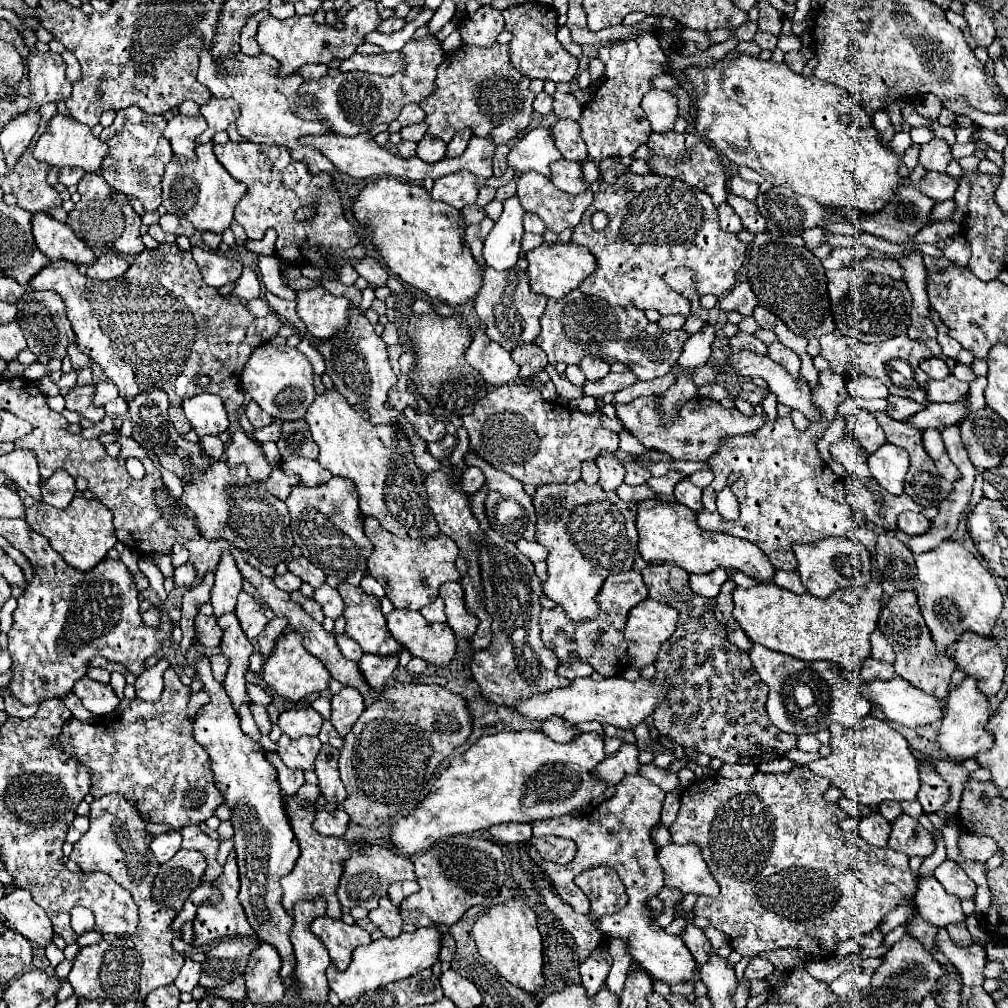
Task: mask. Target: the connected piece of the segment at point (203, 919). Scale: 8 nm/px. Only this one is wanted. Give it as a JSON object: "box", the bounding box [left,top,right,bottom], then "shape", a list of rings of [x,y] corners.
{"box":[193,850,253,948],"shape":[[[235,850],[227,856],[227,862],[223,866],[223,874],[217,878],[217,888],[221,892],[221,902],[217,904],[203,904],[193,920],[193,930],[195,930],[195,940],[193,940],[193,946],[199,948],[199,946],[205,946],[207,942],[215,940],[215,938],[223,938],[223,936],[251,936],[253,934],[253,928],[249,926],[247,922],[247,916],[237,900],[237,854]]]}

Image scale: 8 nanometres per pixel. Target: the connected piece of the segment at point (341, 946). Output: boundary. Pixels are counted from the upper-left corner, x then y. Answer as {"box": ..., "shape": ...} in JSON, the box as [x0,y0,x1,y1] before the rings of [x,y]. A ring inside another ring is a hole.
{"box":[311,916,371,970],"shape":[[[327,916],[315,918],[311,930],[327,946],[329,958],[339,970],[347,970],[351,964],[351,954],[357,946],[371,942],[369,932],[365,932],[361,926],[349,926],[343,920],[333,920]]]}

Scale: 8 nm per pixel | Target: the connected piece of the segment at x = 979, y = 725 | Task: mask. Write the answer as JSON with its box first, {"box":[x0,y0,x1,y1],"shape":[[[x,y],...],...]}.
{"box":[937,678,993,762],"shape":[[[965,678],[961,686],[955,686],[947,698],[947,714],[941,720],[941,728],[937,732],[937,744],[941,752],[947,754],[953,762],[965,762],[967,758],[975,758],[981,752],[987,752],[993,746],[991,734],[987,734],[985,726],[989,722],[989,702],[985,694],[979,694],[977,682],[973,678]]]}

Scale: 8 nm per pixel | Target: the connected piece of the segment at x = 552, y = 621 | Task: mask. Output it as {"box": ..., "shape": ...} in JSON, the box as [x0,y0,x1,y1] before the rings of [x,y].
{"box":[539,570,649,676],"shape":[[[627,570],[619,574],[611,574],[599,594],[597,594],[597,604],[599,604],[599,616],[591,622],[583,624],[573,624],[559,606],[553,610],[543,608],[539,616],[539,626],[541,626],[541,638],[547,648],[551,648],[561,662],[587,662],[599,672],[601,676],[621,676],[627,670],[627,640],[623,638],[623,626],[627,622],[629,610],[643,602],[649,596],[647,586],[643,586],[641,574],[637,570]]]}

